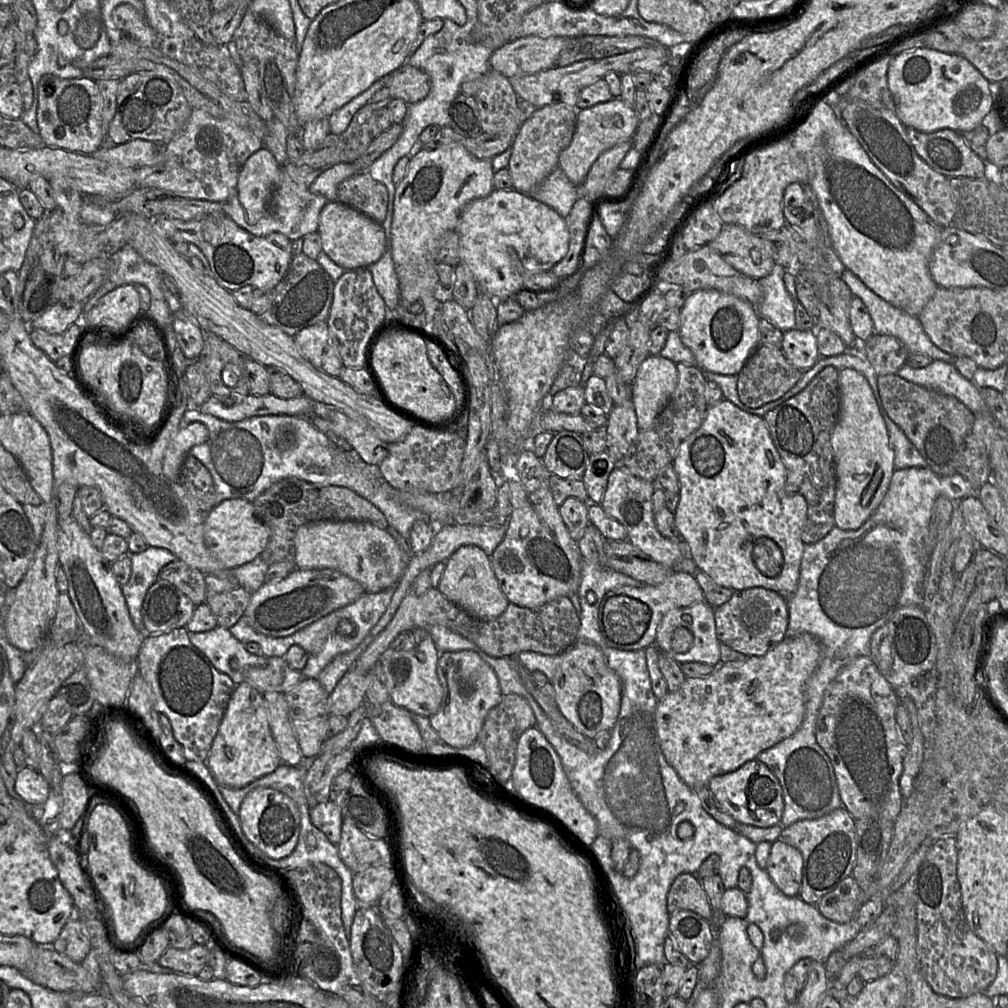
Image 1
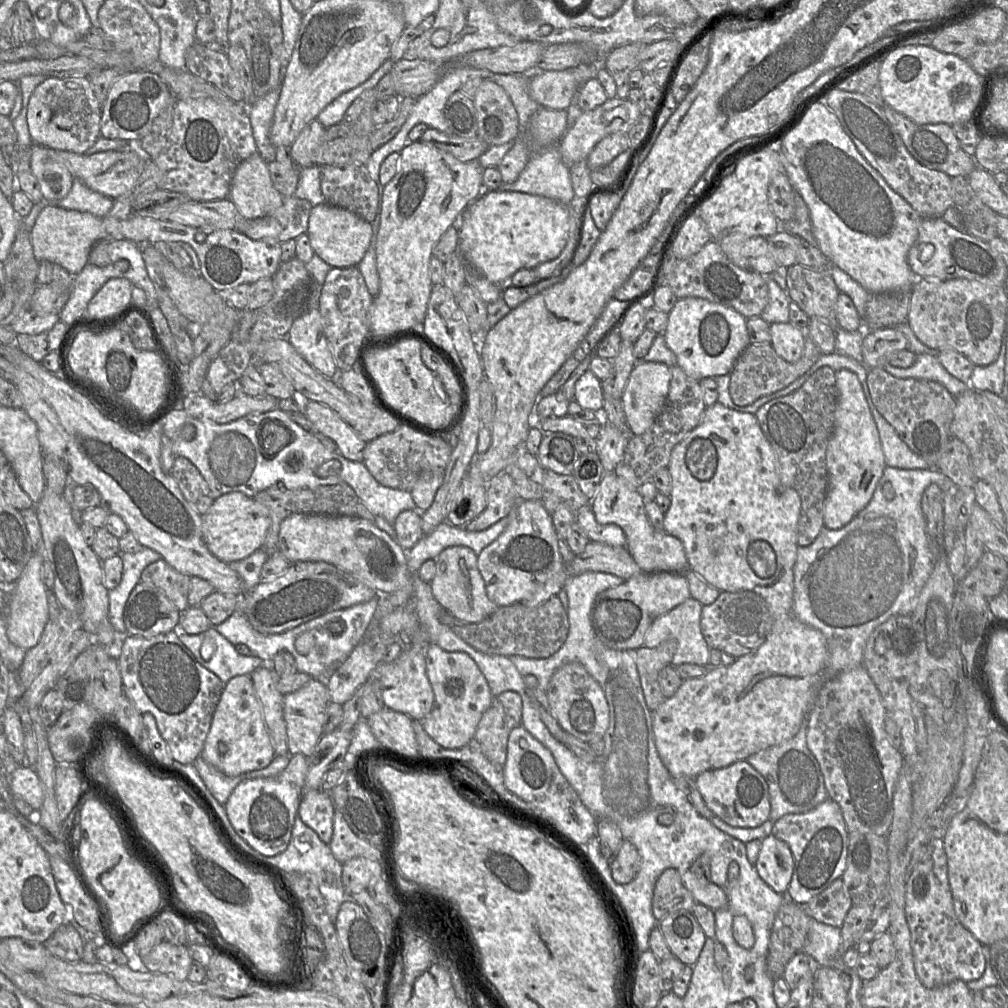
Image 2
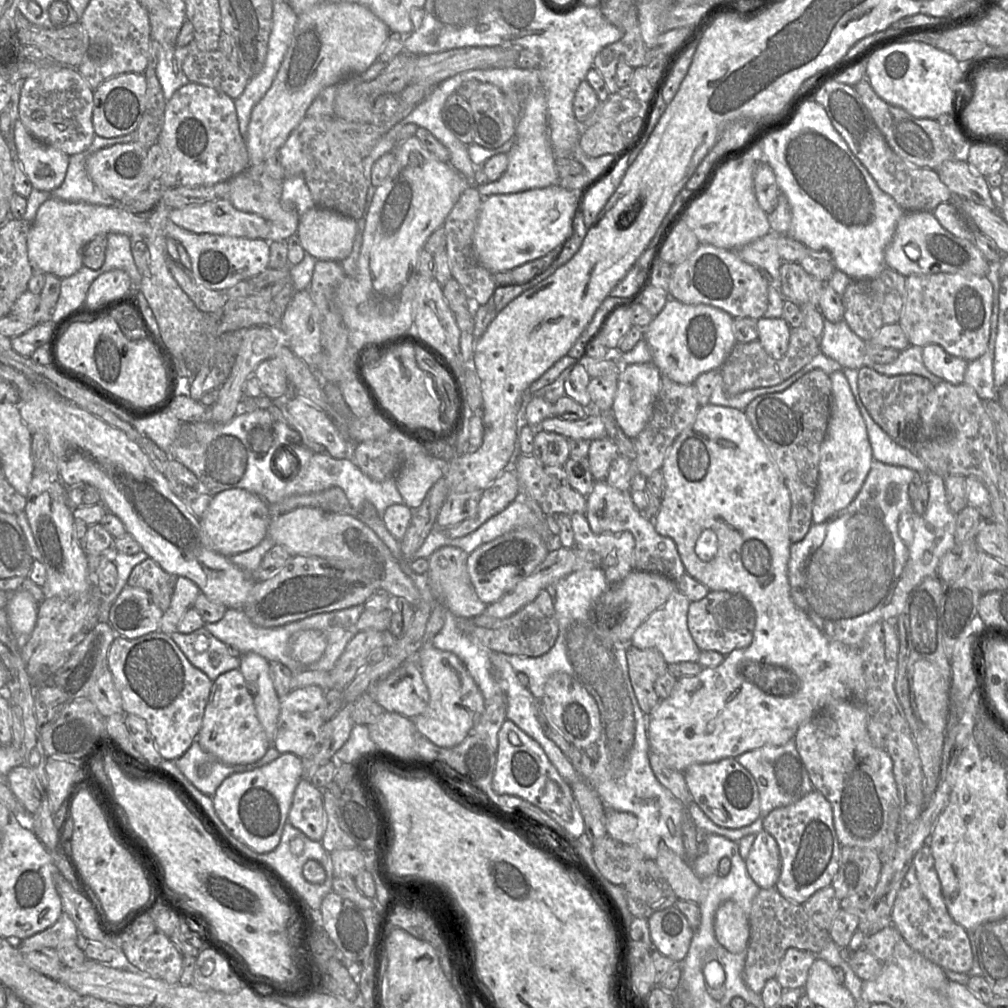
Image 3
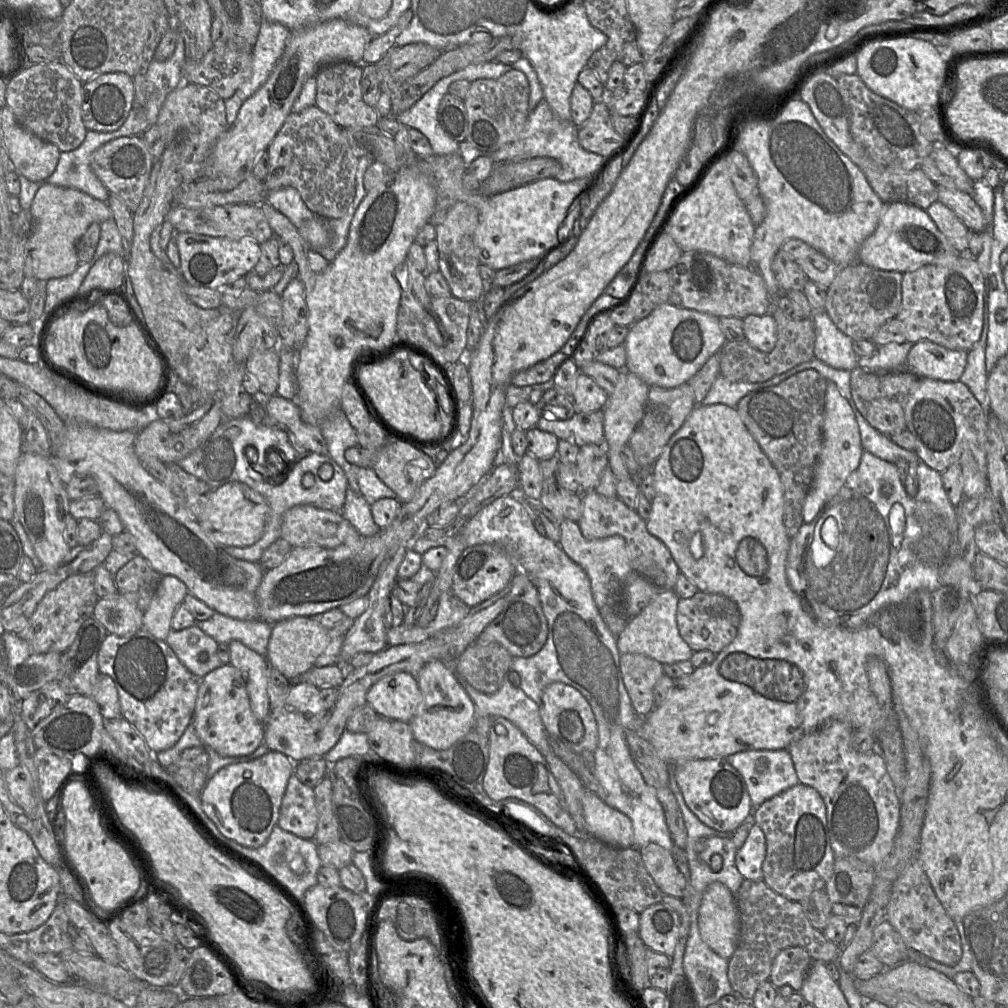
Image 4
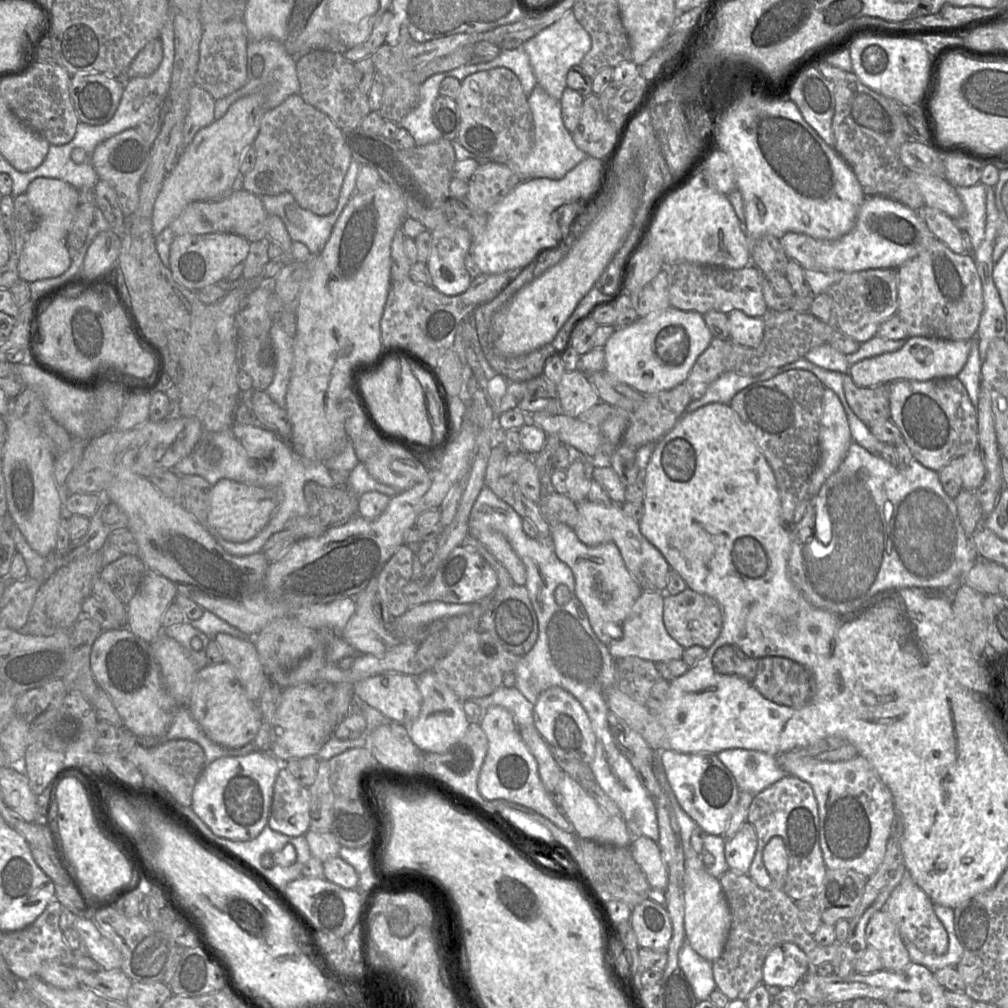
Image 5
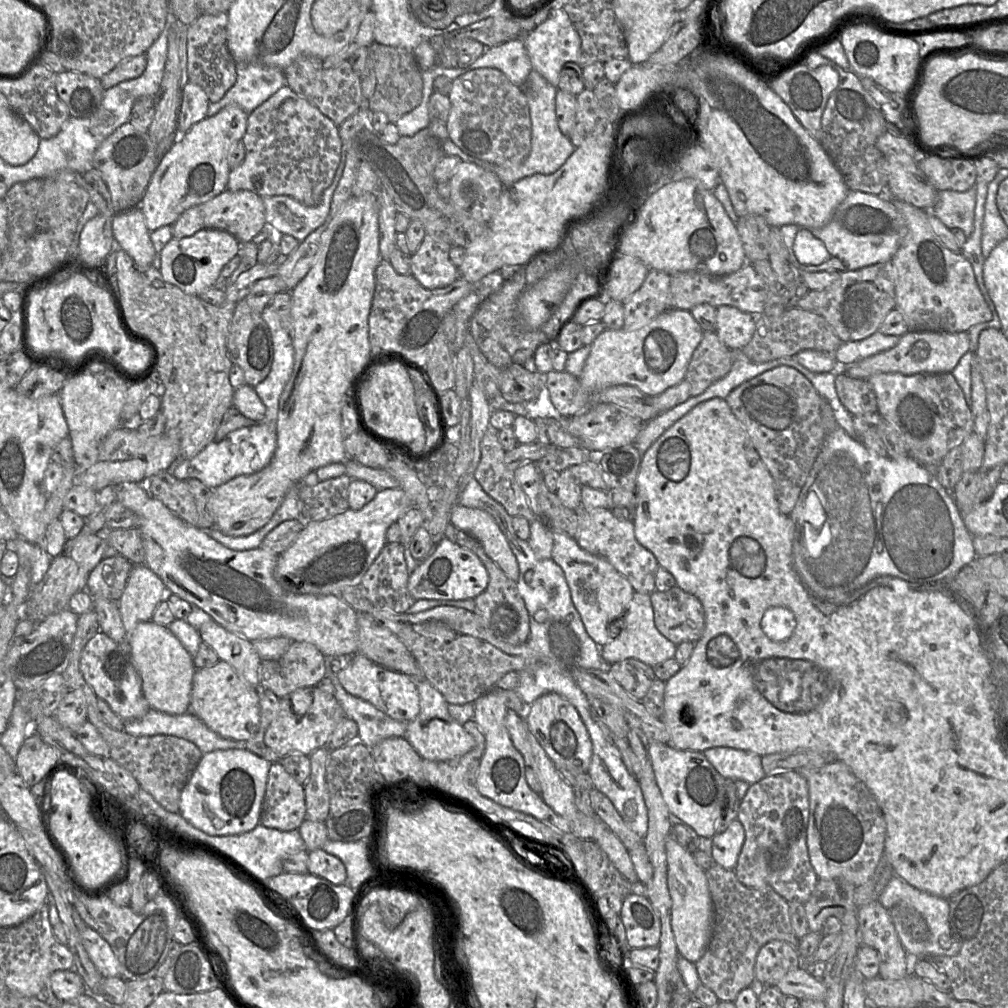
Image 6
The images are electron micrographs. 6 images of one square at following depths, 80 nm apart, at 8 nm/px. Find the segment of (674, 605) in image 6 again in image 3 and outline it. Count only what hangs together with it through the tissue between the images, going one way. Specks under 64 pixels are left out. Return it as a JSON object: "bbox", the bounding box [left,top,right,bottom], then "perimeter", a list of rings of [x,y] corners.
{"bbox":[687,591,755,656],"perimeter":[[[710,591],[703,599],[690,602],[687,613],[687,627],[697,647],[701,651],[717,651],[724,656],[734,650],[746,648],[751,644],[755,620],[754,608],[748,600],[741,595],[725,591]]]}

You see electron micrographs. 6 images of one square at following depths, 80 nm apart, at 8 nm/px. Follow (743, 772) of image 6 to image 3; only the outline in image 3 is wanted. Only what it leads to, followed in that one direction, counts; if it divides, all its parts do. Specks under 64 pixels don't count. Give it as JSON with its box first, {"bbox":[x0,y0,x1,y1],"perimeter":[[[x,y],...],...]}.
{"bbox":[736,739,814,817],"perimeter":[[[793,739],[782,746],[765,746],[745,752],[736,760],[751,773],[757,783],[760,817],[767,816],[776,808],[793,804],[814,790]]]}

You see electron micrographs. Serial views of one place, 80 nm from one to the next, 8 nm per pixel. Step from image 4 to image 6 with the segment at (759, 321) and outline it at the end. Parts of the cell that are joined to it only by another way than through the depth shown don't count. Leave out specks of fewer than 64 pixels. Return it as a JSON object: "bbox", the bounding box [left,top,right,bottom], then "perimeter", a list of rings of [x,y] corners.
{"bbox":[715,306,756,350],"perimeter":[[[719,306],[716,310],[715,334],[730,350],[740,350],[751,340],[756,318],[732,306]]]}

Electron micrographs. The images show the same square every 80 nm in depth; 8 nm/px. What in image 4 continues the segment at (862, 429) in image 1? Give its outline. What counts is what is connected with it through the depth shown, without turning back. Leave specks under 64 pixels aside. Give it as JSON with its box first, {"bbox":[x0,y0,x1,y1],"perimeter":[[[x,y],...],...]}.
{"bbox":[803,381,864,523],"perimeter":[[[828,381],[825,399],[821,450],[811,487],[803,505],[804,523],[815,520],[824,506],[840,491],[850,474],[857,469],[864,449],[853,410],[836,384]]]}

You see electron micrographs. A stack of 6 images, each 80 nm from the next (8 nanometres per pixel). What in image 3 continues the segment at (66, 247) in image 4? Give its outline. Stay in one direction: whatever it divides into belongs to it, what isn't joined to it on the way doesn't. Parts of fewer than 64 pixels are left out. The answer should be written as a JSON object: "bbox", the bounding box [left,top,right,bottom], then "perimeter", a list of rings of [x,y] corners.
{"bbox":[27,198,147,279],"perimeter":[[[49,198],[39,207],[28,233],[27,250],[29,262],[35,272],[52,273],[63,279],[72,276],[81,269],[83,266],[83,250],[97,235],[117,233],[129,237],[142,236],[147,226],[147,217],[136,215],[126,207],[95,205],[85,202],[66,202],[56,198]]]}

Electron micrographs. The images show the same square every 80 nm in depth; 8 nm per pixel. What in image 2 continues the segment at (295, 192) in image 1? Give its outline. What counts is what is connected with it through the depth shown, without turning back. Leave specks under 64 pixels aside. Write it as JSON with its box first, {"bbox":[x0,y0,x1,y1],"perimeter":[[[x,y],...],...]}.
{"bbox":[239,193,314,242],"perimeter":[[[278,193],[282,197],[282,205],[277,210],[272,214],[244,222],[239,231],[251,239],[272,237],[280,242],[305,234],[314,206],[308,200]]]}

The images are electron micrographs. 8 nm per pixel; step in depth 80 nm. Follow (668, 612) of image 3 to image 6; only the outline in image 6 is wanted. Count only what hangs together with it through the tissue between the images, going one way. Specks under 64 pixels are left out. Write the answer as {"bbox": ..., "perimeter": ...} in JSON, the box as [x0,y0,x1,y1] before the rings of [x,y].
{"bbox":[600,592,676,668],"perimeter":[[[635,592],[626,610],[620,634],[600,647],[600,650],[602,658],[608,665],[627,659],[638,659],[653,668],[659,663],[674,658],[676,645],[657,630],[654,624],[650,594]]]}

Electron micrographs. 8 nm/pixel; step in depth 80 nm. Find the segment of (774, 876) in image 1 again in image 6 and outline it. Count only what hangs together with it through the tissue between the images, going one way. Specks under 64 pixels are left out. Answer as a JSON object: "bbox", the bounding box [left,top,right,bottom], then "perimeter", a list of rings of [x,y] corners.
{"bbox":[712,819,745,870],"perimeter":[[[736,819],[721,833],[712,837],[712,857],[716,864],[727,870],[734,870],[739,854],[745,841],[745,830],[743,825]]]}

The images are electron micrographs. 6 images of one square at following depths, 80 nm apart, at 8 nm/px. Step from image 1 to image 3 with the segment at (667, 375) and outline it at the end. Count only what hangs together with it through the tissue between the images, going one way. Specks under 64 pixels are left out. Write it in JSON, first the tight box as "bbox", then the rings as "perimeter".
{"bbox":[611,362,662,439],"perimeter":[[[652,362],[622,366],[611,411],[624,434],[630,439],[638,436],[652,417],[662,377],[659,368]]]}

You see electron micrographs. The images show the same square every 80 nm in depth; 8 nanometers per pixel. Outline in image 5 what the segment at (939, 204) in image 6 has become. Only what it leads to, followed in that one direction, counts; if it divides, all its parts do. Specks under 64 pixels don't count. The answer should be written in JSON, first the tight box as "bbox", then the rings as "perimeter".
{"bbox":[954,182,986,249],"perimeter":[[[979,182],[974,186],[955,188],[964,210],[954,221],[968,233],[973,249],[977,249],[983,240],[986,226],[986,185]]]}

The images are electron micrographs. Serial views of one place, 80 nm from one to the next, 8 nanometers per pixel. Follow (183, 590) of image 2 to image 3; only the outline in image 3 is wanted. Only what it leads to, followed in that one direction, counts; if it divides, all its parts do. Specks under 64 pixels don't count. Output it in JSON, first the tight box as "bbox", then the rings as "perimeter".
{"bbox":[127,558,177,611],"perimeter":[[[147,558],[133,568],[127,585],[148,591],[153,602],[165,611],[170,605],[176,580],[177,576],[167,573],[157,562]]]}

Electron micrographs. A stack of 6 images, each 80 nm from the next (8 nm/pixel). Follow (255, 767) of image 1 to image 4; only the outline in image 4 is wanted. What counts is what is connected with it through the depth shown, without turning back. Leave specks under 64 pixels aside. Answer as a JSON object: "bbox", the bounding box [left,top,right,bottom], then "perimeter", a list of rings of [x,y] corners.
{"bbox":[192,663,264,757],"perimeter":[[[229,663],[219,666],[200,679],[192,724],[199,738],[224,757],[249,755],[259,747],[264,738],[264,724],[252,711],[244,678]]]}

